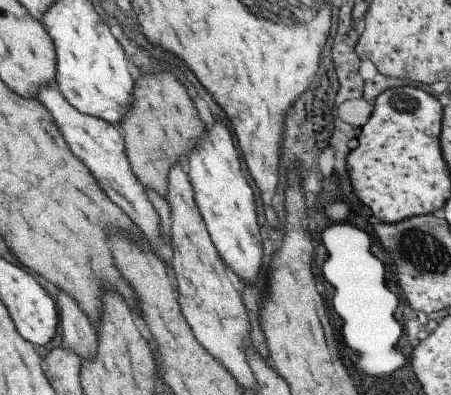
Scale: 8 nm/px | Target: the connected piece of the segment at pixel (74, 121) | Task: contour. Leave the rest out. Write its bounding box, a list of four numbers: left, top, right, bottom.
[36,84,165,248]

